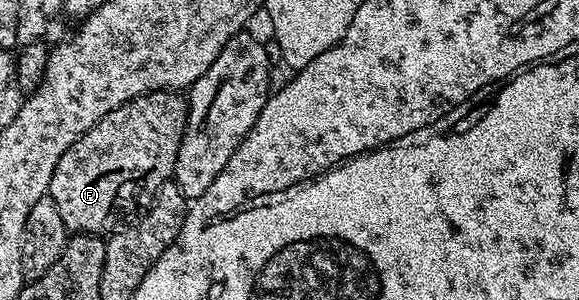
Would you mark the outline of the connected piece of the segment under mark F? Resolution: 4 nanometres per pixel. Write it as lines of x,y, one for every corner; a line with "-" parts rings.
161,89
145,93
108,111
100,123
60,155
48,196
56,203
71,234
109,234
119,224
125,189
130,193
150,188
157,191
173,178
187,112
188,101
181,92

